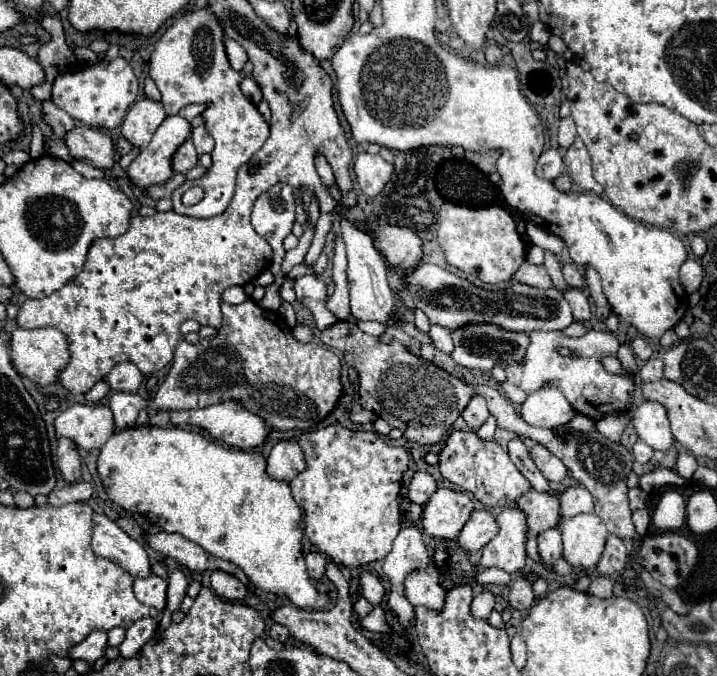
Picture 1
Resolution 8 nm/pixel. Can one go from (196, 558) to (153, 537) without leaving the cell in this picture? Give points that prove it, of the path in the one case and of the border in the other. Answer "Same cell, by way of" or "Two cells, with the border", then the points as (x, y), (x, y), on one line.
Same cell, by way of (176, 541), (158, 542)

